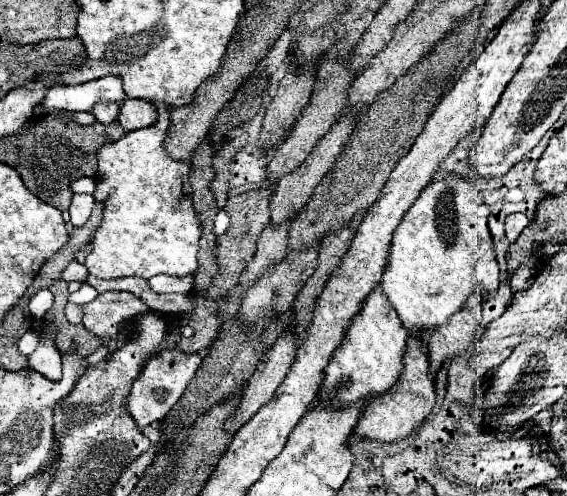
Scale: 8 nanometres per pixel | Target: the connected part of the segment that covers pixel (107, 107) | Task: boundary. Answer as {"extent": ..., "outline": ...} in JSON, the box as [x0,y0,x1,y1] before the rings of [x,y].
{"extent":[92,102,120,124],"outline":[[[100,102],[92,108],[92,114],[100,124],[112,124],[120,114],[120,106],[116,102]]]}

